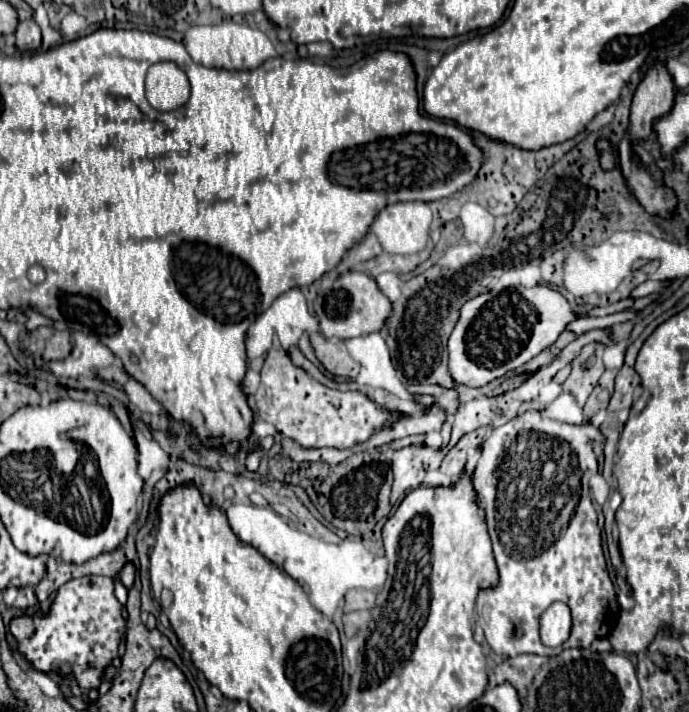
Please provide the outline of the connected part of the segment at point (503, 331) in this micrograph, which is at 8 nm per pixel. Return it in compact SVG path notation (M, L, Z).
M515 286L515 288L505 288L501 292L491 290L491 292L479 294L461 308L459 322L449 338L449 344L447 344L449 372L457 384L465 384L471 388L485 386L487 382L505 376L507 372L523 366L525 362L535 358L539 352L549 348L571 320L575 320L573 306L549 286L535 286L535 288Z

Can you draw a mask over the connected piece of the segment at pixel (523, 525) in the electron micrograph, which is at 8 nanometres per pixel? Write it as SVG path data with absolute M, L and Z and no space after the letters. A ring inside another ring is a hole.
M525 412L513 420L509 420L507 424L495 428L483 442L481 446L481 458L477 462L475 468L475 490L481 502L481 508L485 510L485 520L487 520L487 528L491 534L491 542L493 542L493 554L495 554L495 562L499 568L499 584L493 590L481 590L477 596L477 624L483 628L485 640L489 644L489 648L501 656L519 656L519 654L541 654L541 656L553 656L559 654L565 648L573 648L573 646L581 646L581 648L589 648L591 642L595 638L607 638L609 632L613 630L617 618L619 618L619 604L617 604L617 596L613 590L613 582L609 578L607 572L607 562L603 556L603 548L601 548L601 530L597 526L597 512L591 504L589 498L589 478L593 474L597 474L597 458L593 454L593 430L589 426L573 426L573 424L565 424L565 422L557 422L551 418L545 418L541 412ZM555 600L565 602L571 608L571 636L559 646L559 648L547 648L543 646L541 638L539 638L539 618L545 612L545 608L549 608Z

